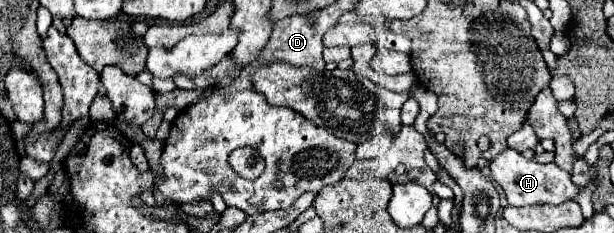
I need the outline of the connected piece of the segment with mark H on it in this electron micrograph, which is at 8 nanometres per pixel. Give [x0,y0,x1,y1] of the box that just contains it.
[491,149,579,205]

